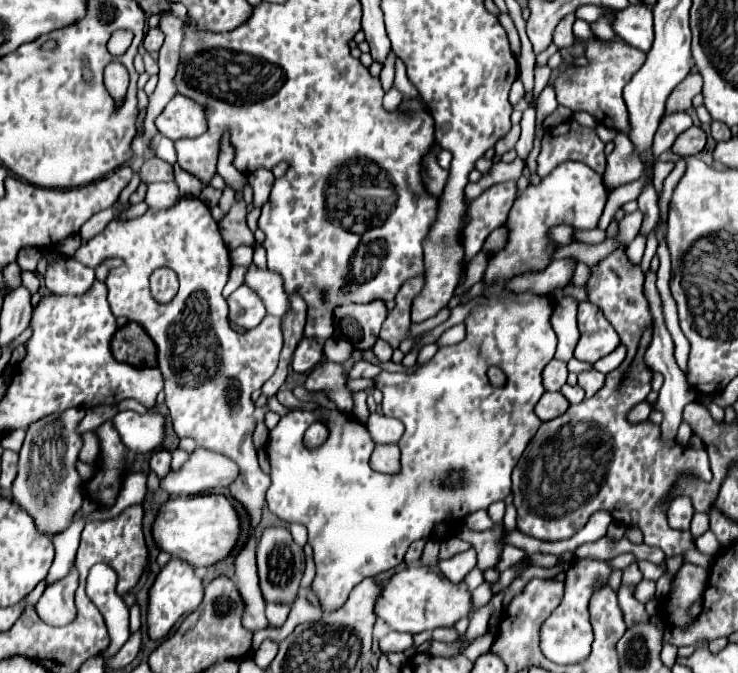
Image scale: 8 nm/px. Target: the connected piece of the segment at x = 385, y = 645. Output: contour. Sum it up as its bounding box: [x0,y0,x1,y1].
[379,632,413,652]

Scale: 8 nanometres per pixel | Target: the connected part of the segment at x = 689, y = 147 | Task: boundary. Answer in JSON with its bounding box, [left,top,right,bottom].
[673,126,705,156]

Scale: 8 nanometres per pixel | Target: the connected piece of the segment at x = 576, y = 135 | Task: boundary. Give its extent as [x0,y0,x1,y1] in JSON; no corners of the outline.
[537,120,605,178]

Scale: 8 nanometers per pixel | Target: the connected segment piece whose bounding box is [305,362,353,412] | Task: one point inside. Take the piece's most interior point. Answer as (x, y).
(329, 378)

